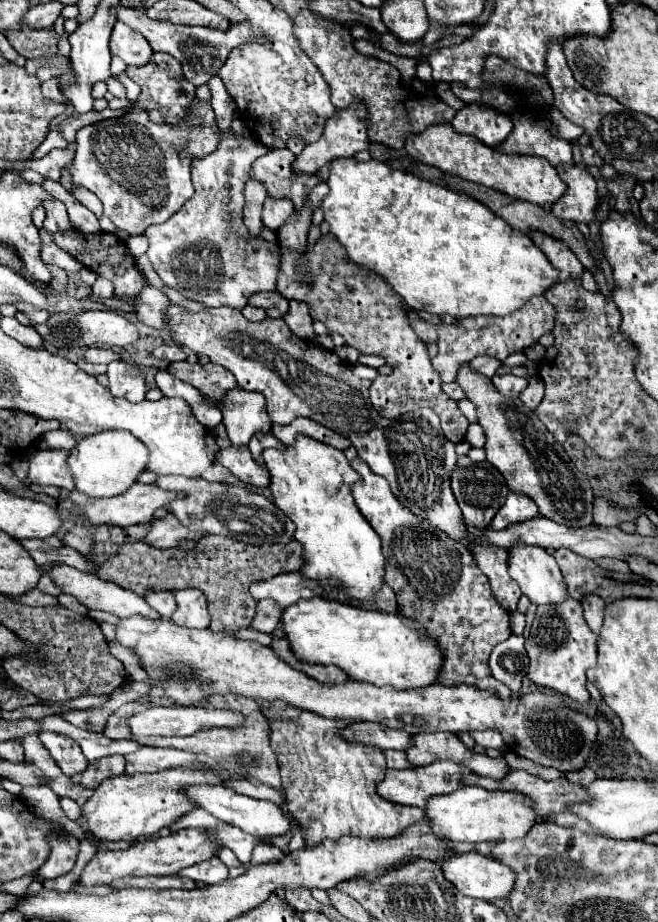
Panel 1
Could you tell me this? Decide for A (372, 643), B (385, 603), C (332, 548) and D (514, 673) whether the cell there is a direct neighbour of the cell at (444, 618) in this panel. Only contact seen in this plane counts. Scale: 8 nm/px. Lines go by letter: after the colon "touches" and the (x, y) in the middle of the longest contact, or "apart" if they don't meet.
A: touches (428, 637)
B: touches (394, 595)
C: touches (365, 518)
D: touches (491, 671)

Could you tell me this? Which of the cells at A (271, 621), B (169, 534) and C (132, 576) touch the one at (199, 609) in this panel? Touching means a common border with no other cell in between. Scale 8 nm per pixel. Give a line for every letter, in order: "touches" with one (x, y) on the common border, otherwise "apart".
A: apart
B: apart
C: touches (205, 598)

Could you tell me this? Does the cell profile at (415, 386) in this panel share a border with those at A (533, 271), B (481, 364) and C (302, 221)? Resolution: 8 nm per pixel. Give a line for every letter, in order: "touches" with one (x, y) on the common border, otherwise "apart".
A: touches (370, 269)
B: apart
C: touches (292, 250)

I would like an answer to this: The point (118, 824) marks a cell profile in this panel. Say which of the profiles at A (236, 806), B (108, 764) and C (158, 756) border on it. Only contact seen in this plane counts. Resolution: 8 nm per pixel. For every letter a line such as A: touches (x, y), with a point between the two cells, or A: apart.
A: touches (196, 783)
B: touches (108, 778)
C: touches (165, 770)

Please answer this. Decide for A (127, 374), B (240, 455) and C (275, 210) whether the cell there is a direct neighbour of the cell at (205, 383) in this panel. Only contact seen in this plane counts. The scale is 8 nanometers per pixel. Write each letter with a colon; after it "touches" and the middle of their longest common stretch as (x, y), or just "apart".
A: apart
B: apart
C: apart

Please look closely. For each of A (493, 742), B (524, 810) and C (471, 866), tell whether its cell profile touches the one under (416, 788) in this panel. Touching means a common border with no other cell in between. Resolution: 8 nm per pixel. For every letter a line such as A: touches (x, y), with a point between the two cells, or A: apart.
A: apart
B: touches (440, 793)
C: apart

